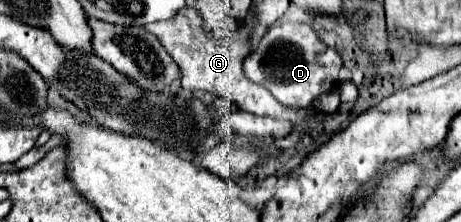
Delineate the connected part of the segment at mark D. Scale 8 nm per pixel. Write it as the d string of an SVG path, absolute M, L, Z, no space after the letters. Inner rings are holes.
M281 17L277 25L259 39L257 47L243 61L243 73L249 81L263 85L271 95L287 107L309 107L319 95L337 89L339 71L343 67L341 55L327 47L307 21L291 21Z

